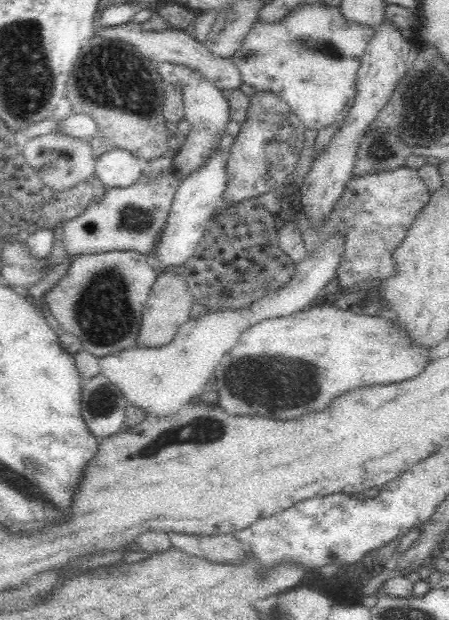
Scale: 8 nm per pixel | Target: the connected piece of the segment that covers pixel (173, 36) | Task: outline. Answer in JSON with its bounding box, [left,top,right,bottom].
[95,21,243,91]

